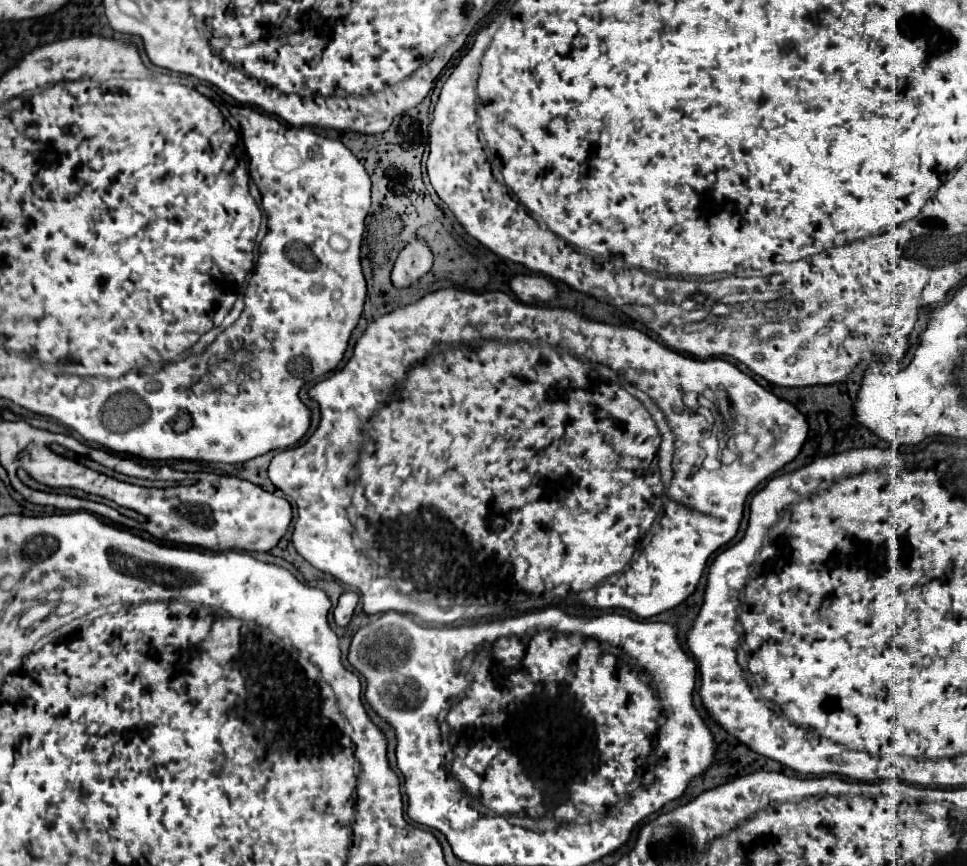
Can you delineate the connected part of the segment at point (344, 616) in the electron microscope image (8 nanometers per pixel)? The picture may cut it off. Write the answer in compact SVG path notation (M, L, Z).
M343 592L343 596L339 598L339 604L333 612L337 626L347 626L349 624L351 616L353 616L353 610L357 606L357 600L359 600L359 596L355 592Z

